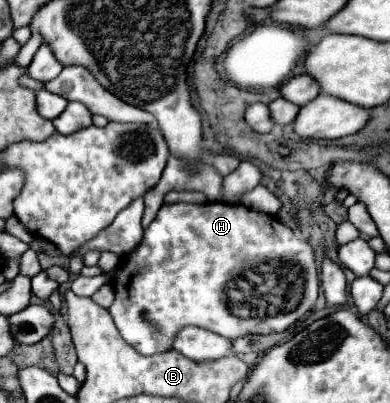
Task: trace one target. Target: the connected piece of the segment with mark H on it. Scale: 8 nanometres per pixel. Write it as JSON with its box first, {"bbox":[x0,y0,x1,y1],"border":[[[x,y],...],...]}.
{"bbox":[109,202,319,356],"border":[[[175,202],[175,204],[163,204],[157,212],[153,224],[145,230],[145,236],[135,248],[135,252],[125,256],[123,266],[119,268],[119,276],[115,276],[115,302],[111,304],[109,312],[113,316],[113,322],[119,330],[119,334],[141,354],[151,356],[157,352],[167,352],[171,348],[173,336],[183,326],[199,326],[205,330],[211,330],[215,334],[221,334],[225,338],[237,338],[249,332],[255,334],[271,334],[271,332],[283,332],[297,320],[301,320],[315,304],[317,292],[319,292],[319,280],[317,280],[317,266],[315,266],[315,252],[313,246],[307,240],[301,240],[287,224],[283,224],[279,218],[273,218],[263,212],[255,212],[243,204],[219,204],[219,202],[207,202],[207,204],[189,204],[189,202]]]}

